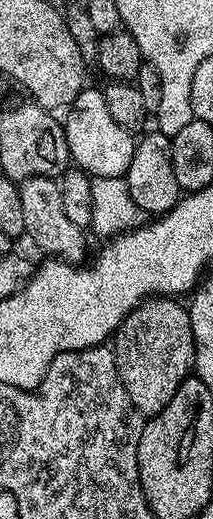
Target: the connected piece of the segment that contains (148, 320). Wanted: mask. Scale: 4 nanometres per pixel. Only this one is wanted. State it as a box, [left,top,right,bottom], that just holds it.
[114,297,196,418]

